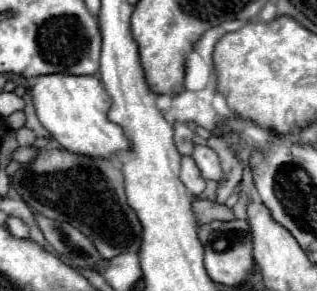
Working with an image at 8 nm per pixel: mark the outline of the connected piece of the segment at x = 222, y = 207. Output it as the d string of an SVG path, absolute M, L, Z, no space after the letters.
M194 200L192 208L198 218L198 224L210 224L214 220L220 220L220 222L234 220L234 212L226 204L218 204L210 200Z

